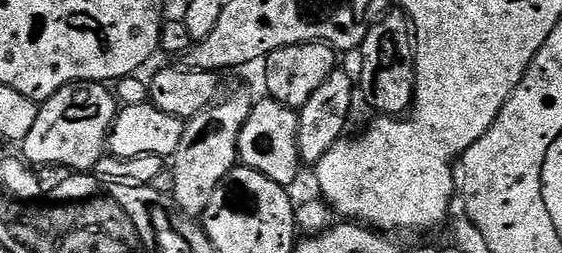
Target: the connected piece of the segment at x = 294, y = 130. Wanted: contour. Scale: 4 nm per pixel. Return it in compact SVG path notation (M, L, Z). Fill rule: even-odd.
M271 98L257 99L252 106L250 118L246 118L246 122L240 131L238 138L238 150L240 151L238 160L243 167L253 168L262 174L266 174L266 178L270 178L274 182L285 186L292 186L292 183L300 176L302 165L300 163L300 155L298 154L298 126L300 125L299 115L293 109L288 108L284 104L279 104L277 100Z

